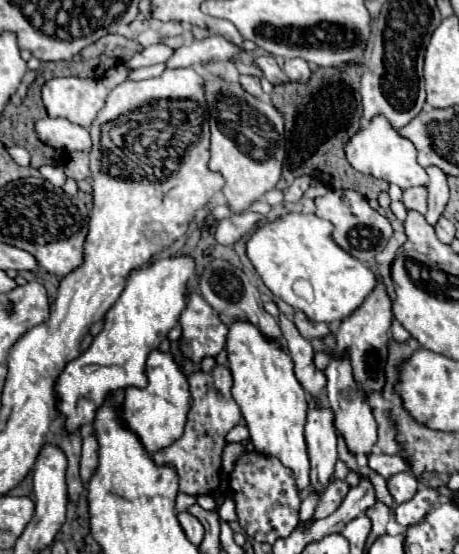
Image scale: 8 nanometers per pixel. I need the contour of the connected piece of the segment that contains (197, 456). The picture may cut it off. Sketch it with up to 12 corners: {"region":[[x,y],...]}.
{"region":[[224,364],[190,374],[184,434],[152,454],[180,492],[214,494],[240,422]]}

